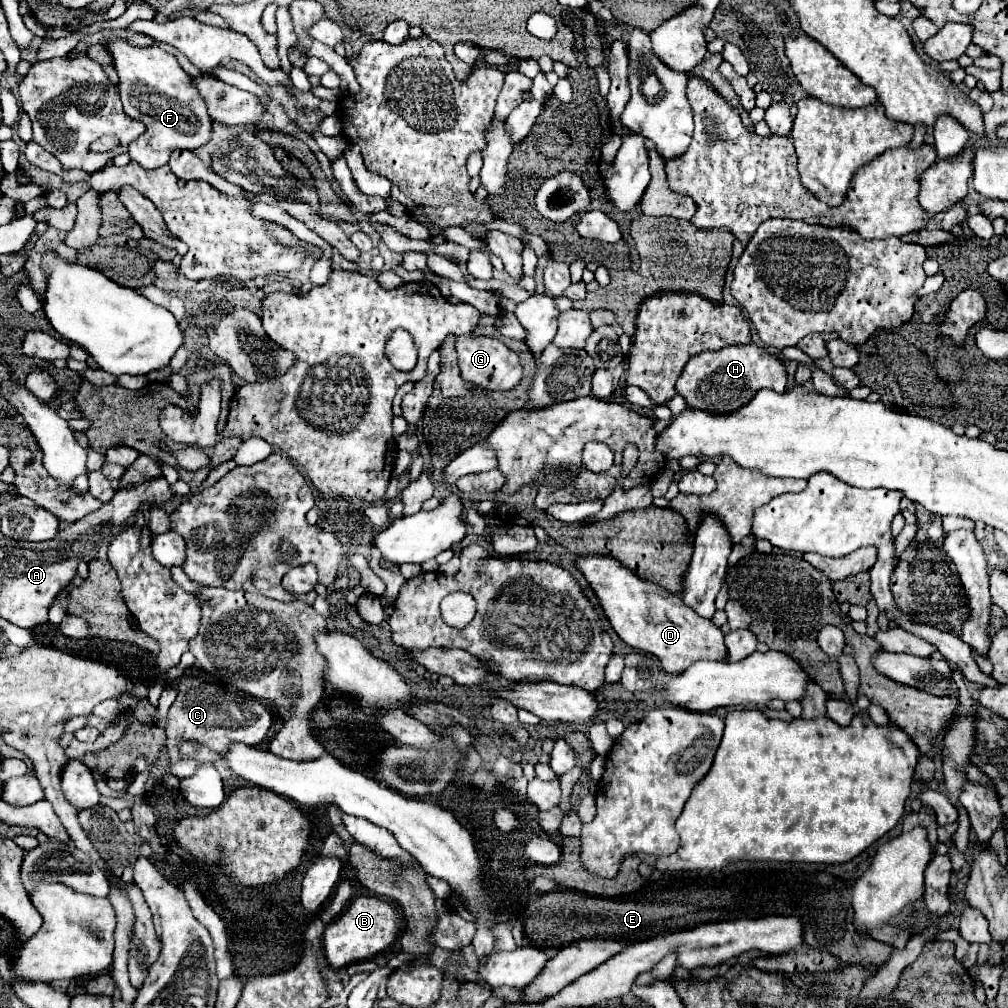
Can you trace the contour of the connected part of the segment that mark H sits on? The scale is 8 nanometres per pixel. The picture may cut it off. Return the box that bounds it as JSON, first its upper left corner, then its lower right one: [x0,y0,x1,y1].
[677,343,787,415]

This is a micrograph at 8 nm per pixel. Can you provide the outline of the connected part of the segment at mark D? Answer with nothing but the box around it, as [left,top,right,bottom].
[575,555,725,675]

